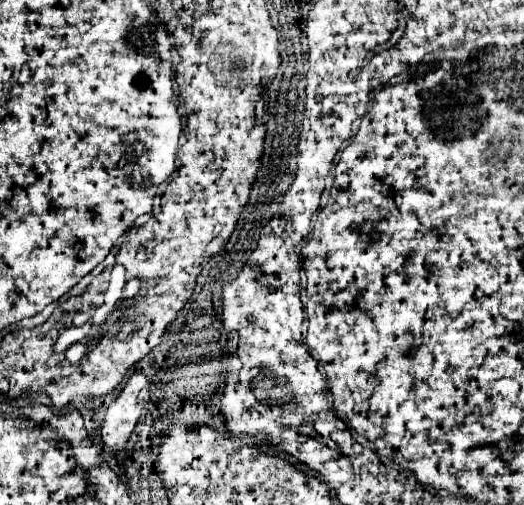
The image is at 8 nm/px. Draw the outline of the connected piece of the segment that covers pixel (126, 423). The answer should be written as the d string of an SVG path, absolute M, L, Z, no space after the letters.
M135 372L129 376L119 398L109 406L105 414L105 422L101 428L101 440L113 450L121 450L129 440L135 424L143 416L145 402L149 400L149 380Z

